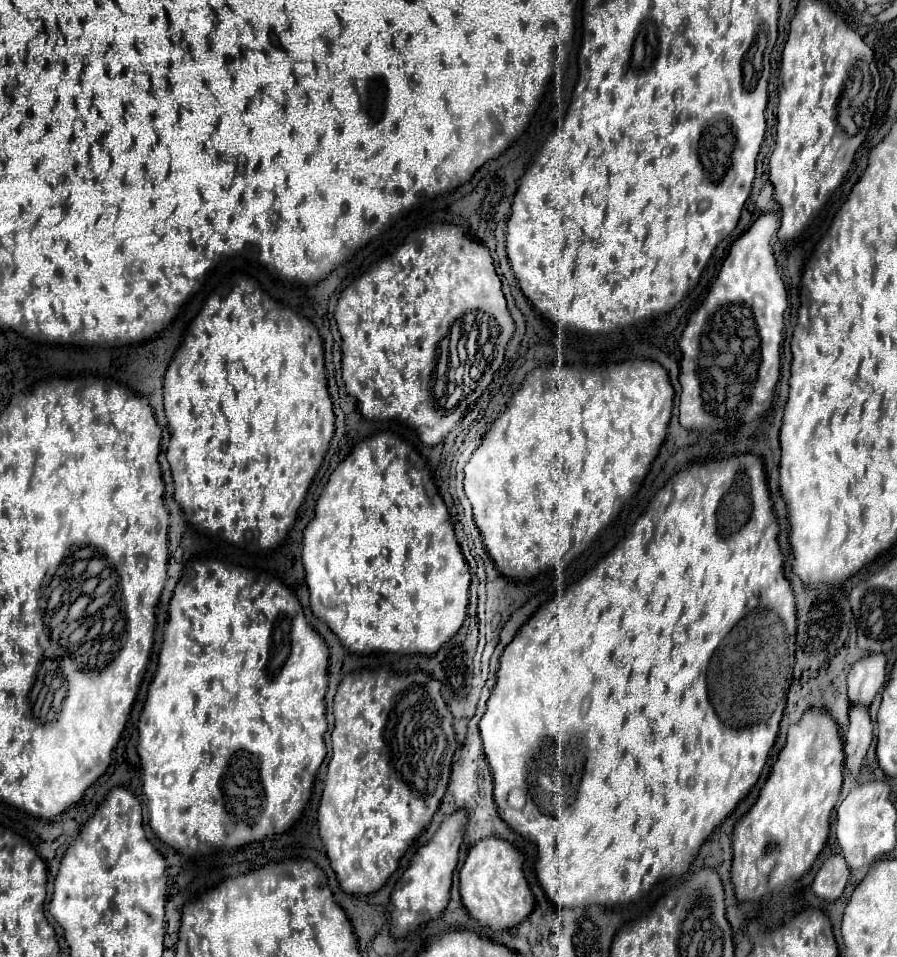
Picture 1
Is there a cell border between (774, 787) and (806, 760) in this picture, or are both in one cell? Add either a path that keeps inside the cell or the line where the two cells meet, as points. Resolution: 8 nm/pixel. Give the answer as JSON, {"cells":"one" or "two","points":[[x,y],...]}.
{"cells":"one","points":[[793,779]]}

